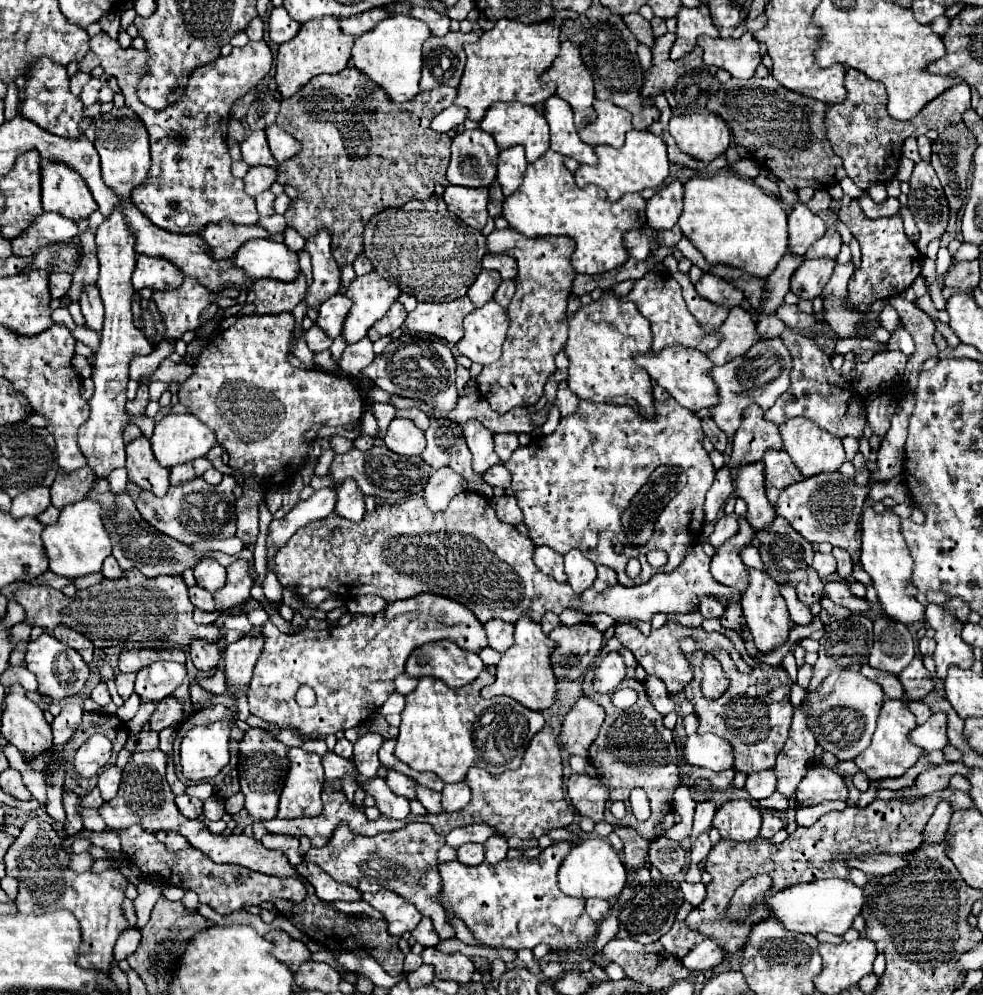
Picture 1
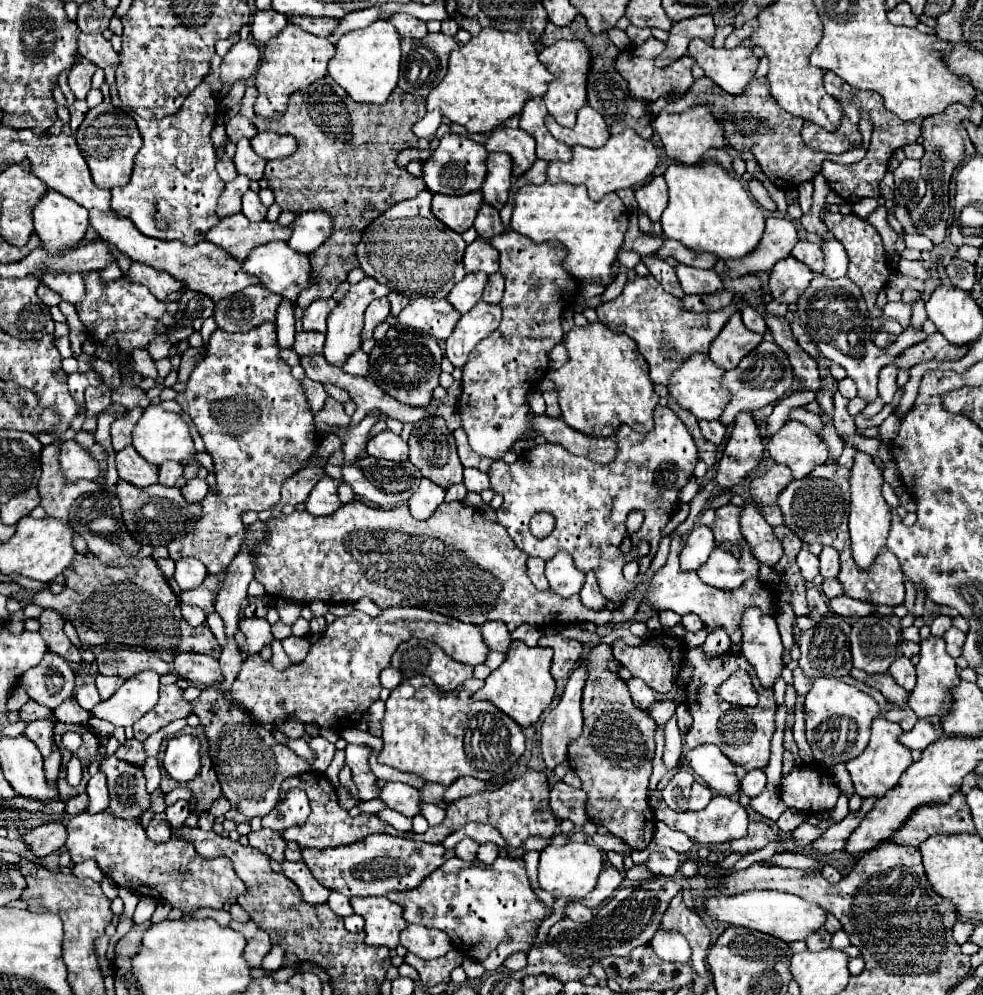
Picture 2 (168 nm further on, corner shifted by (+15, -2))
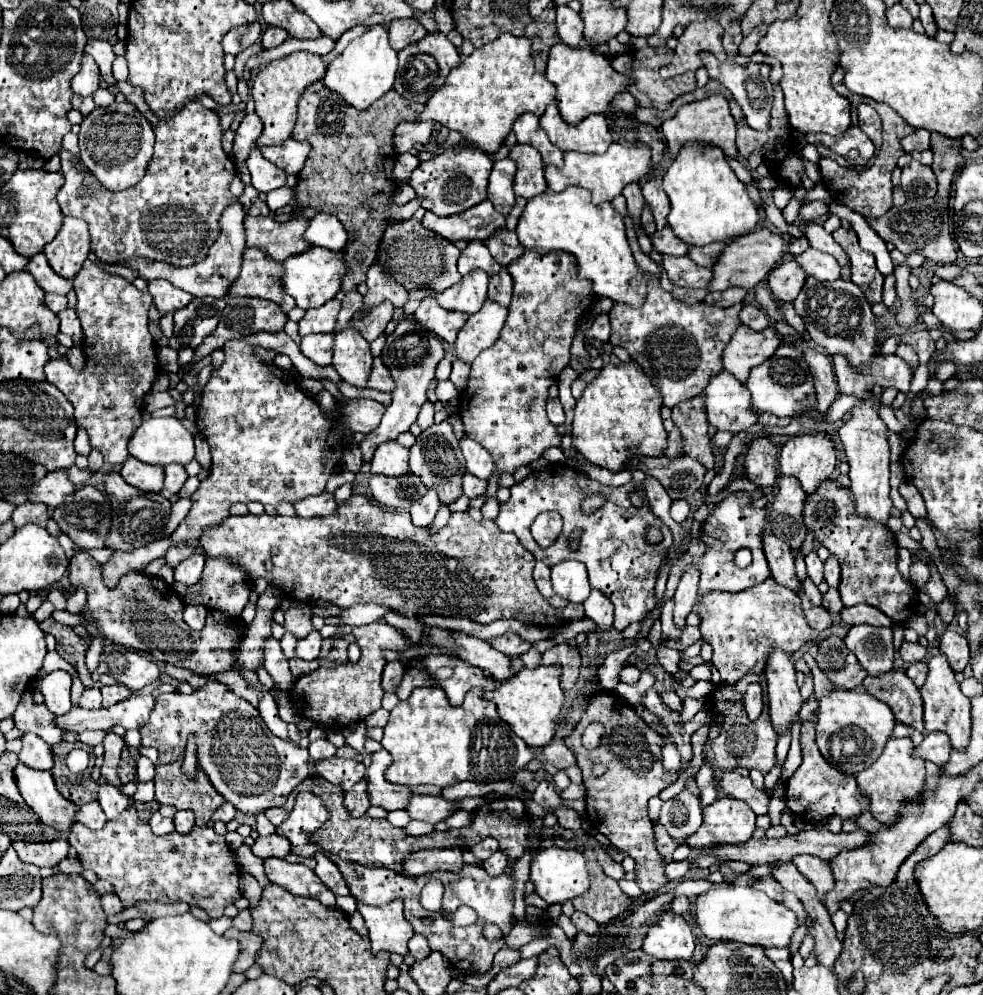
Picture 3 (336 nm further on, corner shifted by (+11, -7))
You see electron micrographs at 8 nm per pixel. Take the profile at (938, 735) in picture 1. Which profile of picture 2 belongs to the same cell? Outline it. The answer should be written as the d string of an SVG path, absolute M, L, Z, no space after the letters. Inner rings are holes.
M924 717L924 719L916 721L912 731L902 733L902 737L898 741L908 749L924 751L928 747L928 743L936 741L940 735L944 735L944 731L940 727L940 717Z

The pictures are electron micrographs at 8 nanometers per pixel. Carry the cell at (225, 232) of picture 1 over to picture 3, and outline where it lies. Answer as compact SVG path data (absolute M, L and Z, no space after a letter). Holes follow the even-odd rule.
M296 216L288 222L276 222L274 218L248 218L246 226L246 244L256 246L268 252L274 260L286 260L290 256L302 254L310 248L304 240L304 232L310 224L310 218Z

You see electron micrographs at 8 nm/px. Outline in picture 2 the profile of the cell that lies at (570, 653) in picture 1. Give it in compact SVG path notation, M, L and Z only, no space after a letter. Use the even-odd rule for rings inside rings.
M560 635L540 637L538 645L550 647L554 651L554 659L552 659L552 667L550 667L550 673L554 679L566 677L570 671L574 671L576 663L580 661L580 657L584 653L584 645L580 641L566 639Z

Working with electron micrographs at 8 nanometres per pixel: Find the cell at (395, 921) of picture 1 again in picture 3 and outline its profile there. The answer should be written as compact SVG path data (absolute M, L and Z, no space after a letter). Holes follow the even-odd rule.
M392 900L382 906L358 904L358 910L370 932L372 952L386 950L400 956L408 954L408 940L414 936L414 930L402 914L402 900Z

